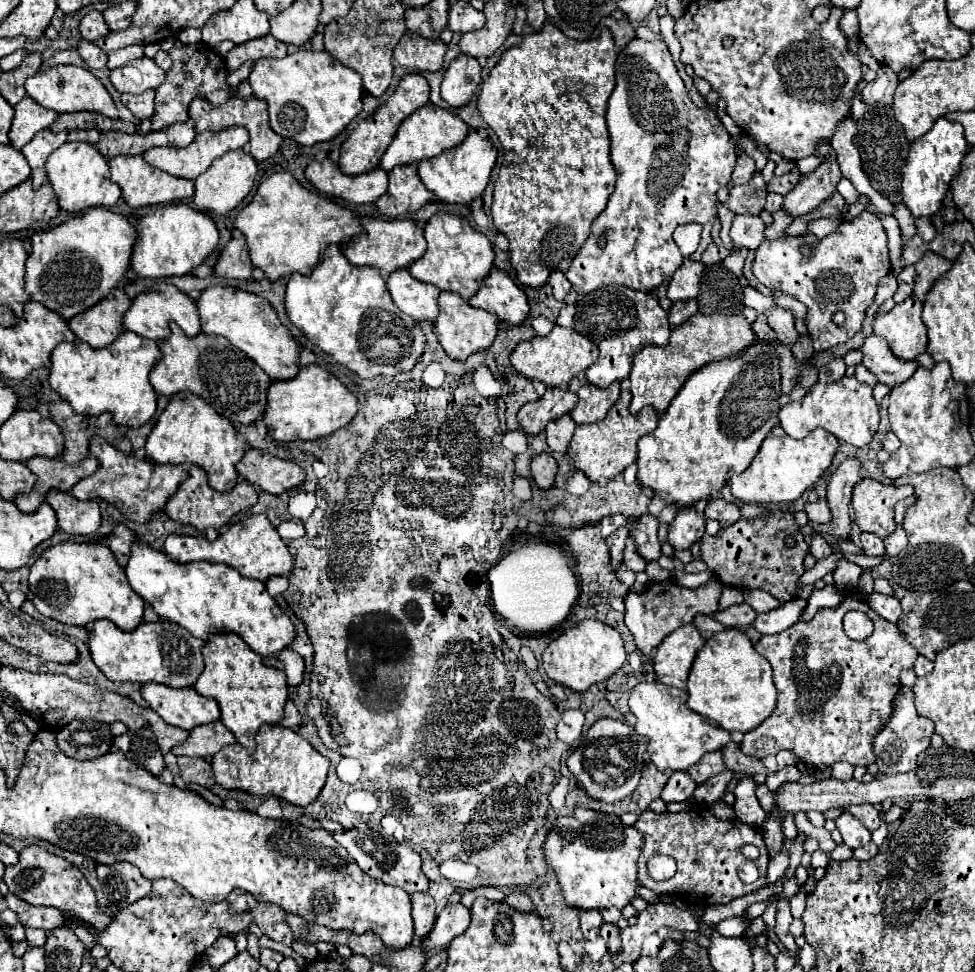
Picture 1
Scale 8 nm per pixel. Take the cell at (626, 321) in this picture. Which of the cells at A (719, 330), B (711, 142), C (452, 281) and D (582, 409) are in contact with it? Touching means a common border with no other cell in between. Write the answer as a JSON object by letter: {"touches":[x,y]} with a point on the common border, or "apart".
{"A":{"touches":[644,347]},"B":{"touches":[617,285]},"C":"apart","D":{"touches":[600,387]}}

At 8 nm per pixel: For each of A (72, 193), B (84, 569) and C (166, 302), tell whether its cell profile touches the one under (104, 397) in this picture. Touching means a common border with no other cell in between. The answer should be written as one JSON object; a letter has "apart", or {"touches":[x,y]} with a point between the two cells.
{"A":"apart","B":"apart","C":{"touches":[141,335]}}

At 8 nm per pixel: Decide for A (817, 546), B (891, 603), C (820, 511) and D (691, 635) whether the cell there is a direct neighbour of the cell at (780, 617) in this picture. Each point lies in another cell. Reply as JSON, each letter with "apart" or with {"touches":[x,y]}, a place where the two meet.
{"A":"apart","B":"apart","C":"apart","D":"apart"}

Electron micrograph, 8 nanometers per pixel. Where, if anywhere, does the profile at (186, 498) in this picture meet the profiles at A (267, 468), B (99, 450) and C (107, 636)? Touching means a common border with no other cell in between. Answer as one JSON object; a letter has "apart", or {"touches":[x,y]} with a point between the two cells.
{"A":{"touches":[249,483]},"B":{"touches":[178,489]},"C":"apart"}

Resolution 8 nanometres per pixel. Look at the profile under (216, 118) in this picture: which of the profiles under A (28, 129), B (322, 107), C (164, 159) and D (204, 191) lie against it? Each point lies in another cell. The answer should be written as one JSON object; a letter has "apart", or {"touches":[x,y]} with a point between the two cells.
{"A":"apart","B":{"touches":[268,117]},"C":{"touches":[226,127]},"D":{"touches":[254,157]}}

